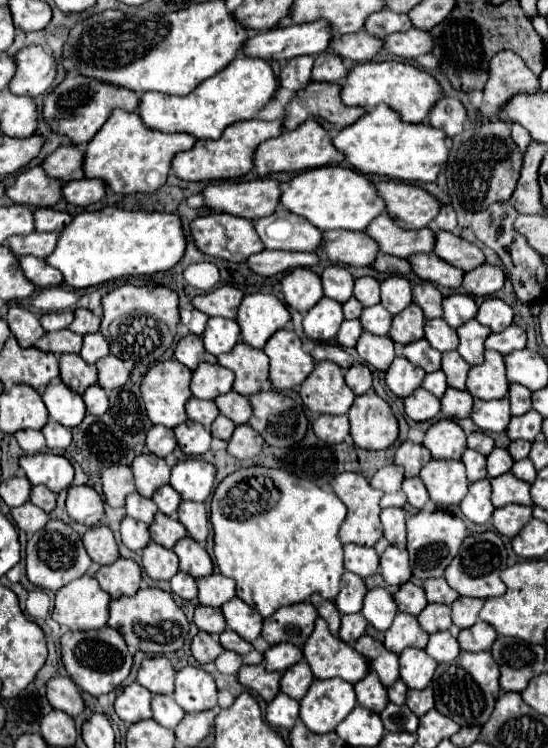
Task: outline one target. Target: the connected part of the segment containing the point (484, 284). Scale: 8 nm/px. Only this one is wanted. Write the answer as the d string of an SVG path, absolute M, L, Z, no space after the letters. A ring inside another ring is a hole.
M487 262L465 272L465 276L463 276L463 288L467 294L473 294L473 296L489 296L489 294L501 290L503 282L505 282L503 270L487 264Z

